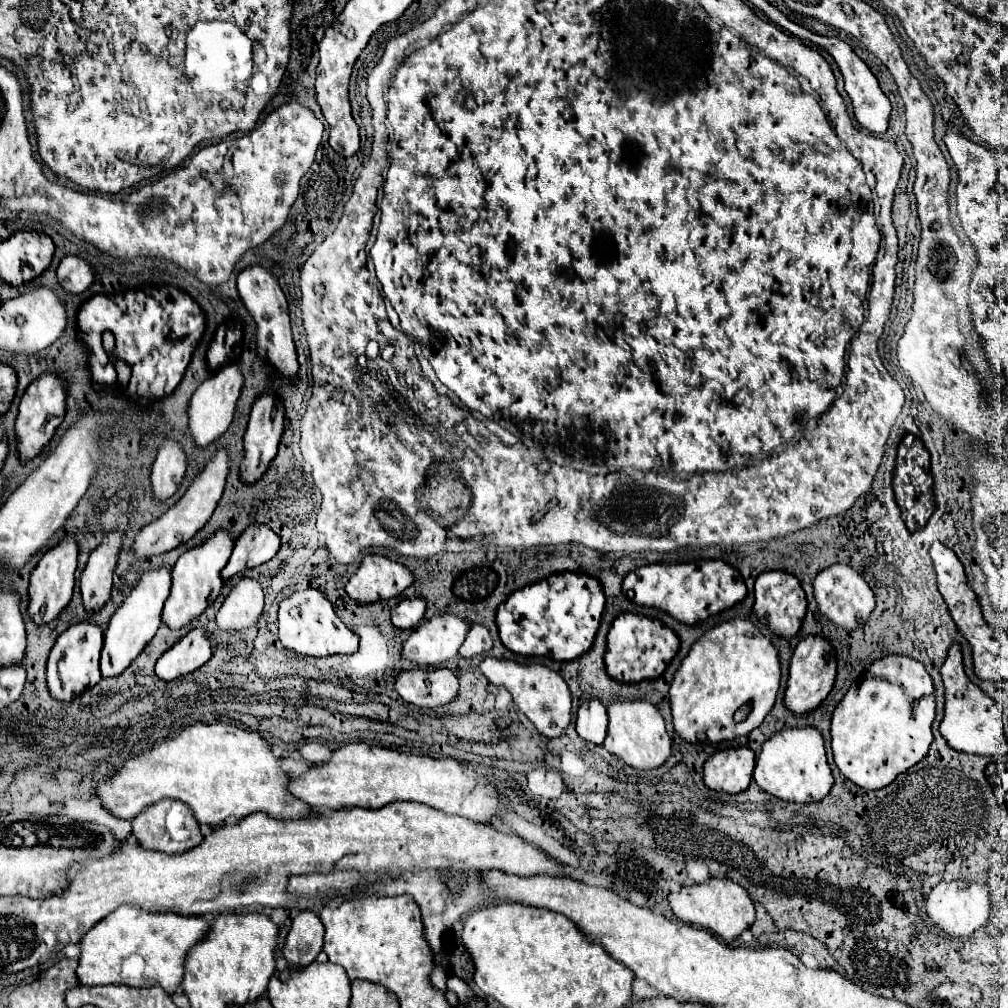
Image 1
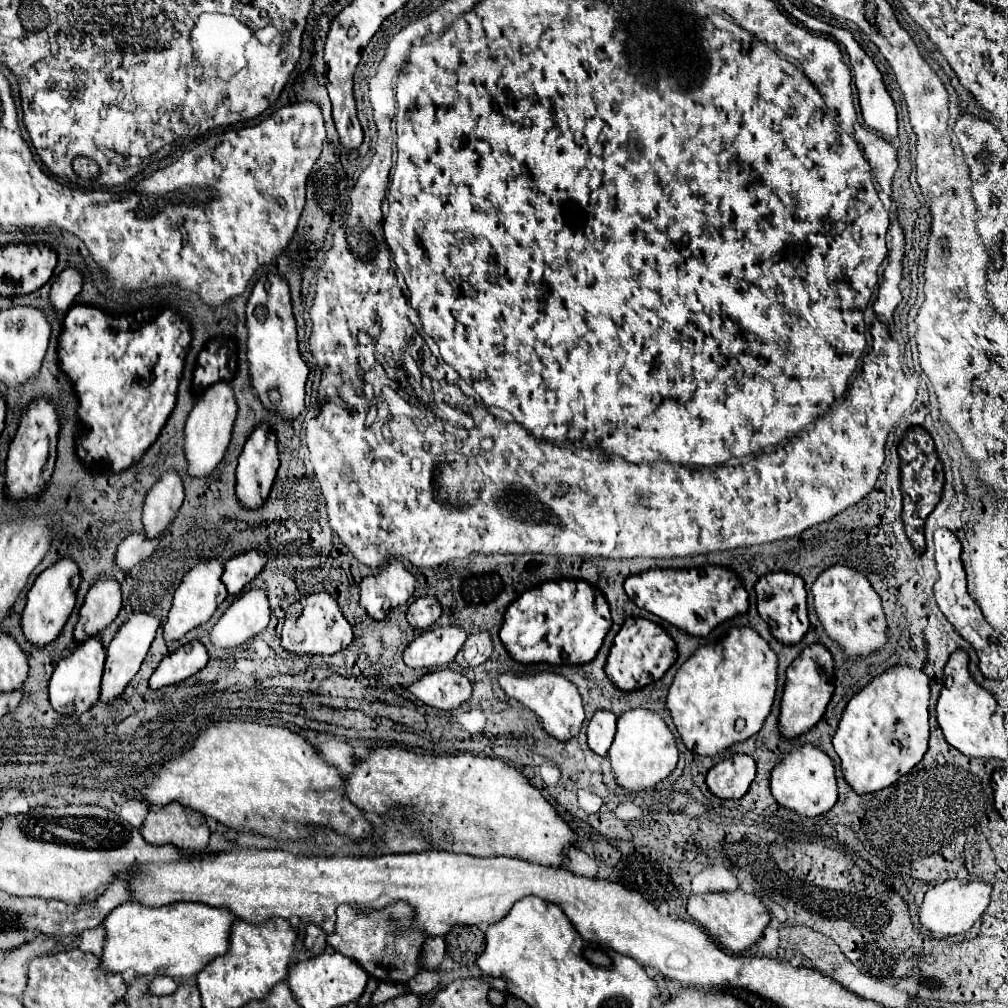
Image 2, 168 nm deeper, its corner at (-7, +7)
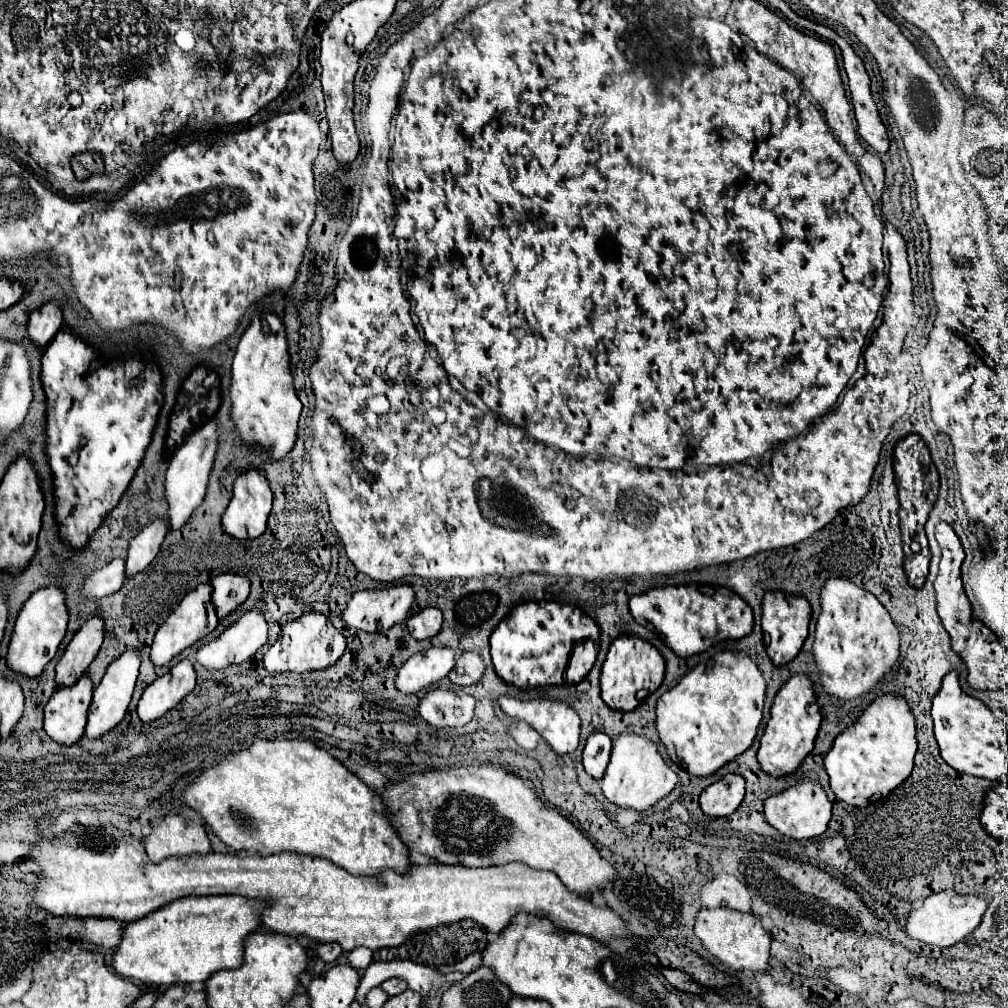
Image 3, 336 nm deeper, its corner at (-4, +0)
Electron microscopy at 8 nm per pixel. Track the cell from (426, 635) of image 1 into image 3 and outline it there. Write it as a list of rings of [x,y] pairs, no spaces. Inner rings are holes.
[[[431,646],[425,652],[413,654],[397,672],[395,686],[403,694],[413,694],[443,680],[455,666],[457,652],[447,646]]]

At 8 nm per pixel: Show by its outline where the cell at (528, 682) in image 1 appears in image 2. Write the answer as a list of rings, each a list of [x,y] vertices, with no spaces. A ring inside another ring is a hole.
[[[546,671],[536,673],[536,675],[520,675],[520,677],[504,673],[504,675],[500,675],[498,683],[508,697],[512,697],[512,699],[520,701],[524,707],[532,709],[542,719],[544,729],[558,741],[566,743],[580,733],[580,727],[584,723],[584,707],[582,707],[580,693],[576,691],[576,685],[570,683],[566,677],[556,675],[556,673],[546,673]]]

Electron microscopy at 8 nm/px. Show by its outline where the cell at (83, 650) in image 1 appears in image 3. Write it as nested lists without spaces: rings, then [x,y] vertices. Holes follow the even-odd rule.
[[[87,674],[73,686],[57,686],[45,704],[45,732],[61,744],[77,742],[85,730],[91,696],[93,682]]]

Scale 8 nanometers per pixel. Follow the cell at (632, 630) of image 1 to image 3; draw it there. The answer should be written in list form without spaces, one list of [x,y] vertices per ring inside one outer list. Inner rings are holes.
[[[621,634],[613,640],[609,654],[601,668],[601,698],[607,706],[615,710],[633,710],[639,702],[643,702],[651,692],[655,692],[665,676],[665,660],[659,650],[635,636],[635,634]]]

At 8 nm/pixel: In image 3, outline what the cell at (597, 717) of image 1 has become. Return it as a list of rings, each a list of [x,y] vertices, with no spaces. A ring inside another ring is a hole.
[[[593,732],[587,738],[585,750],[583,750],[583,766],[589,776],[599,780],[607,768],[611,752],[611,738],[605,732]]]

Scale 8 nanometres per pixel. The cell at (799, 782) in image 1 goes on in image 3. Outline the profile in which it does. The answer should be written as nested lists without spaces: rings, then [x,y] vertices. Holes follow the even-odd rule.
[[[803,780],[775,796],[769,796],[765,800],[765,818],[773,828],[777,828],[781,834],[789,838],[795,838],[795,840],[815,838],[827,830],[827,824],[831,820],[831,802],[819,782]]]

